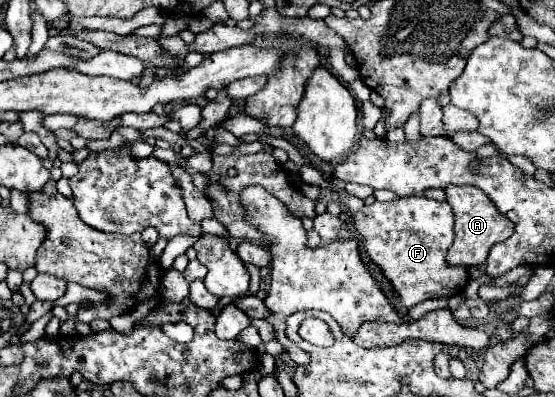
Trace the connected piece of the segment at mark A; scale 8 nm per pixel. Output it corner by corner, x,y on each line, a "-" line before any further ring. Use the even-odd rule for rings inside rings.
447,186
447,202
453,208
455,214
455,240
449,246
447,252
447,262
453,266
481,266
487,256
489,248
497,242
507,240
513,234
513,222
499,214
495,204
489,200
489,196
475,188
475,186

